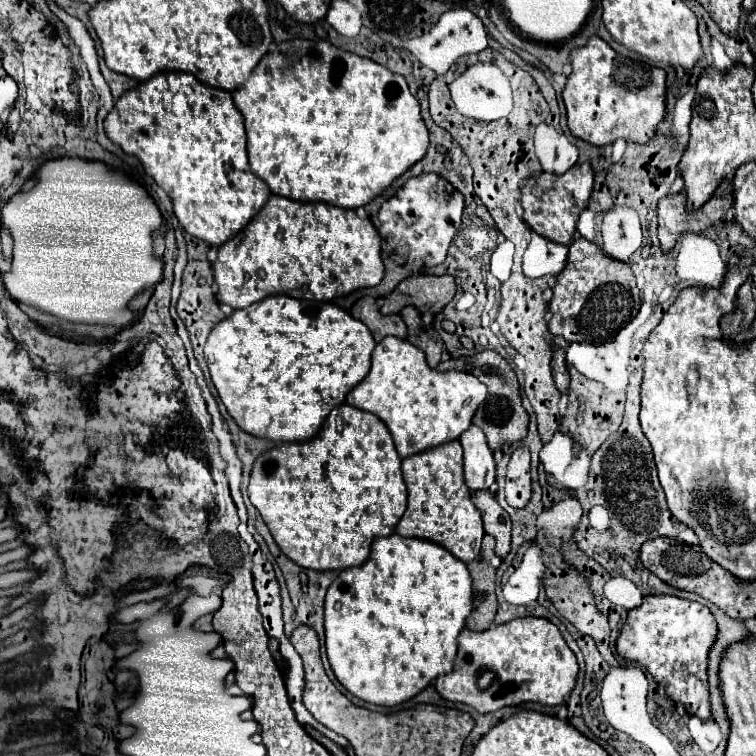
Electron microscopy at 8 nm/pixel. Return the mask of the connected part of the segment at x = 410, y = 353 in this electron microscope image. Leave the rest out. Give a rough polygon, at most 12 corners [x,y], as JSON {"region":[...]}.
{"region":[[405,338],[375,346],[347,404],[379,416],[401,458],[455,440],[465,482],[495,460],[471,424],[475,376],[433,370]]}

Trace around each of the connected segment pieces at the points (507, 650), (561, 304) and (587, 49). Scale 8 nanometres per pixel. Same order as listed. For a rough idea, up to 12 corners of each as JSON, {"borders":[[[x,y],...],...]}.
{"borders":[[[547,618],[463,628],[445,700],[557,706],[575,654]],[[569,244],[551,334],[603,344],[635,318],[627,262]],[[591,36],[571,50],[567,126],[645,144],[665,72]]]}

